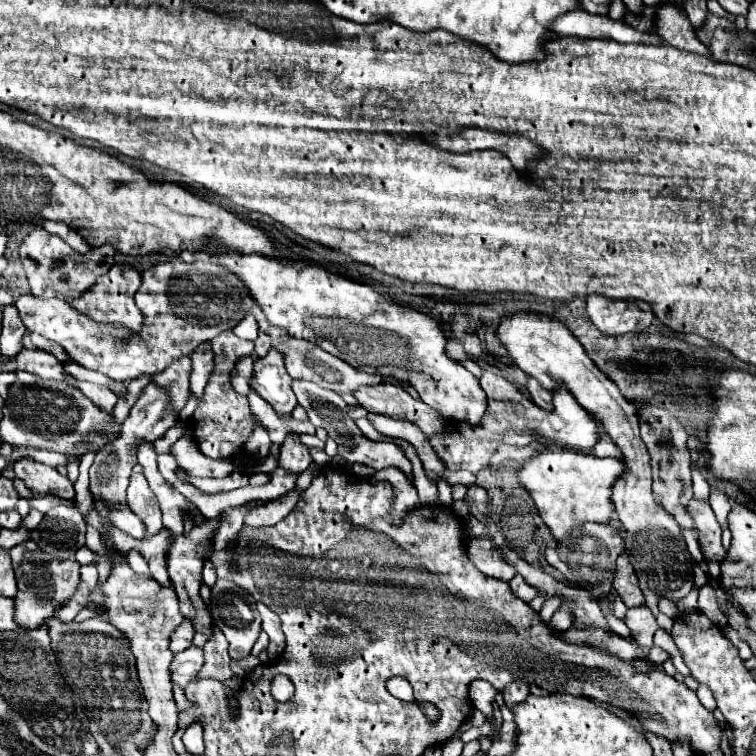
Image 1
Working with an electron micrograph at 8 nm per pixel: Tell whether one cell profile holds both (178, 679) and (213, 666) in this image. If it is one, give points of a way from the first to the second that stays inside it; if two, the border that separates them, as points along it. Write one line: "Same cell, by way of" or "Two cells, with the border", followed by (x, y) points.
Two cells, with the border (195, 680), (205, 661), (203, 648)

